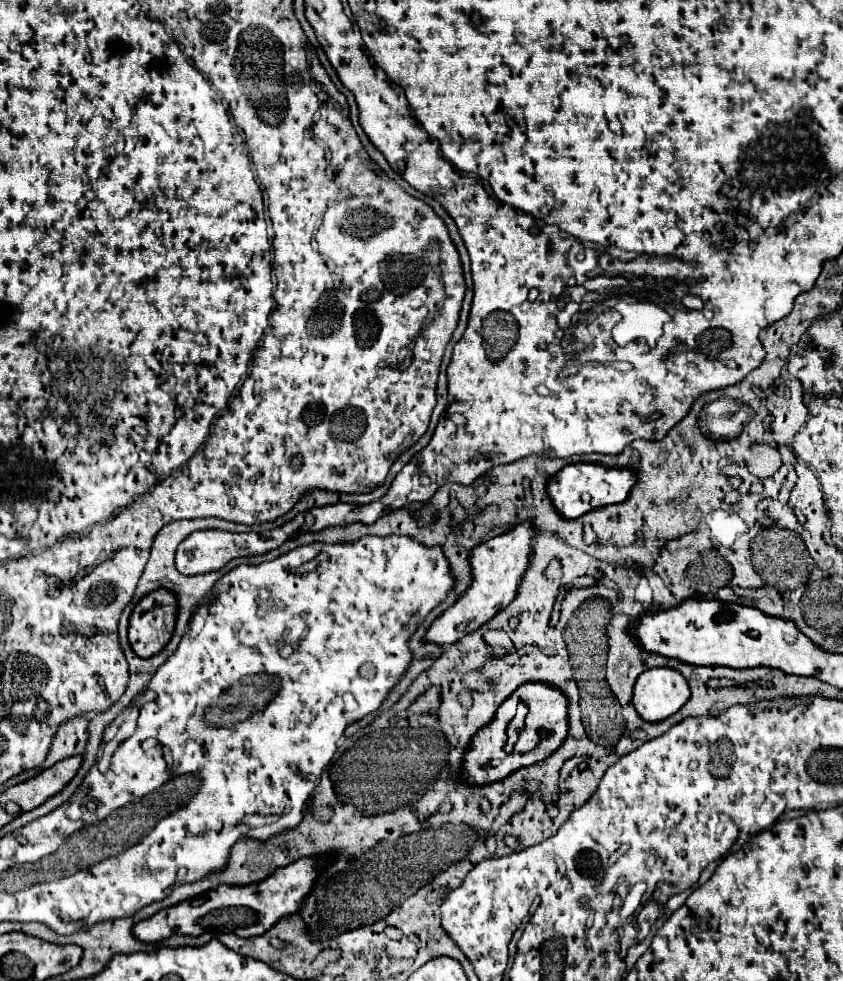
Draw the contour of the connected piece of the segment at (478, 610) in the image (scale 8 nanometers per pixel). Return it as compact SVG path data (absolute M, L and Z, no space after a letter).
M524 521L524 523L516 525L512 531L506 531L502 535L474 547L470 551L470 563L472 563L472 575L474 575L470 589L432 623L432 627L426 633L426 641L434 641L438 645L456 643L462 637L466 637L468 633L478 631L478 627L488 623L500 609L508 607L514 601L518 587L532 561L534 537L536 537L536 529L534 529L532 521Z

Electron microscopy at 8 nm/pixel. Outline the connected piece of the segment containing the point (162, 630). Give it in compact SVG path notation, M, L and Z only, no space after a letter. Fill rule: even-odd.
M158 589L142 597L134 607L128 627L128 639L138 657L152 657L160 653L176 627L178 599L172 591Z

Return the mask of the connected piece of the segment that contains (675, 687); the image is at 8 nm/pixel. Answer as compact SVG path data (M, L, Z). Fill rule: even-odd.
M672 667L646 669L634 685L634 707L646 721L674 715L690 697L688 681Z

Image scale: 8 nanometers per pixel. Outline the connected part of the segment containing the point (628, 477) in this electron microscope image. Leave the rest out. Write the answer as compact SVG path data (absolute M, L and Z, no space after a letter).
M572 463L572 465L566 465L548 481L548 493L558 513L562 513L562 517L576 519L588 513L590 509L626 501L626 497L630 495L636 483L638 483L638 473L634 473L634 469L606 467L598 463Z

